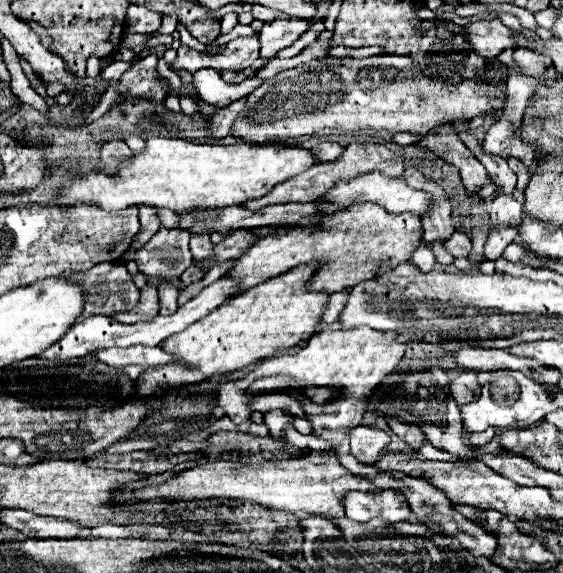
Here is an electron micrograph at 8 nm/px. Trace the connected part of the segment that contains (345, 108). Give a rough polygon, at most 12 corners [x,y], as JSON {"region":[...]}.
{"region":[[407,56],[313,60],[265,80],[231,136],[429,134],[503,110]]}

